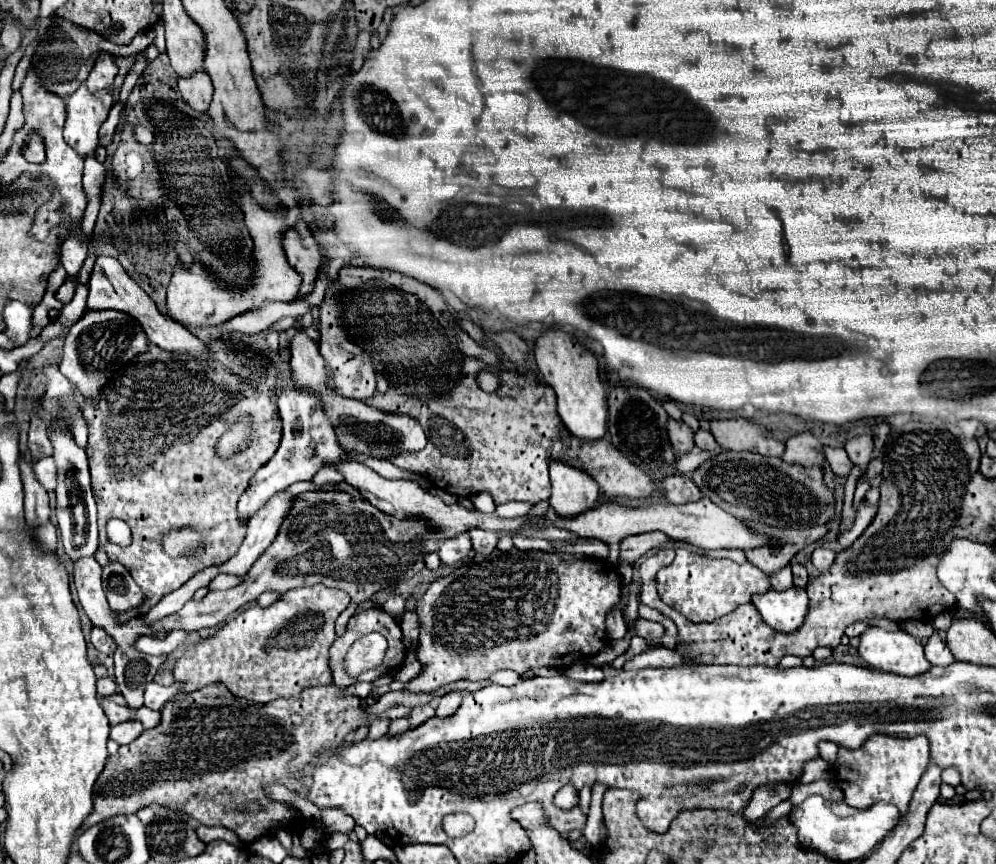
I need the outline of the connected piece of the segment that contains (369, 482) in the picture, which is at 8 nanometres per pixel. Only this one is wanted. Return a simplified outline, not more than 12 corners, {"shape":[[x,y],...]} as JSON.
{"shape":[[348,457],[330,465],[364,499],[394,517],[424,517],[456,537],[472,527],[516,531],[526,515],[446,505],[412,481],[390,481]]}

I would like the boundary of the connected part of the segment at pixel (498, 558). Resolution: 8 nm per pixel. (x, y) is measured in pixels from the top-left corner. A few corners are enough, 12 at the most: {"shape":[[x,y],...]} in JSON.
{"shape":[[474,555],[418,601],[408,693],[608,645],[614,565]]}

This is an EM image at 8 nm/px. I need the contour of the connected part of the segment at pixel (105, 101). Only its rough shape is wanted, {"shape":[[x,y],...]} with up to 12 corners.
{"shape":[[84,85],[66,97],[64,139],[88,157],[114,99]]}

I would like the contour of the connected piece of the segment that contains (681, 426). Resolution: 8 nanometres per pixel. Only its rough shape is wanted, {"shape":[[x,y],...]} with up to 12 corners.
{"shape":[[670,419],[668,435],[676,453],[694,447],[694,433],[686,423]]}

